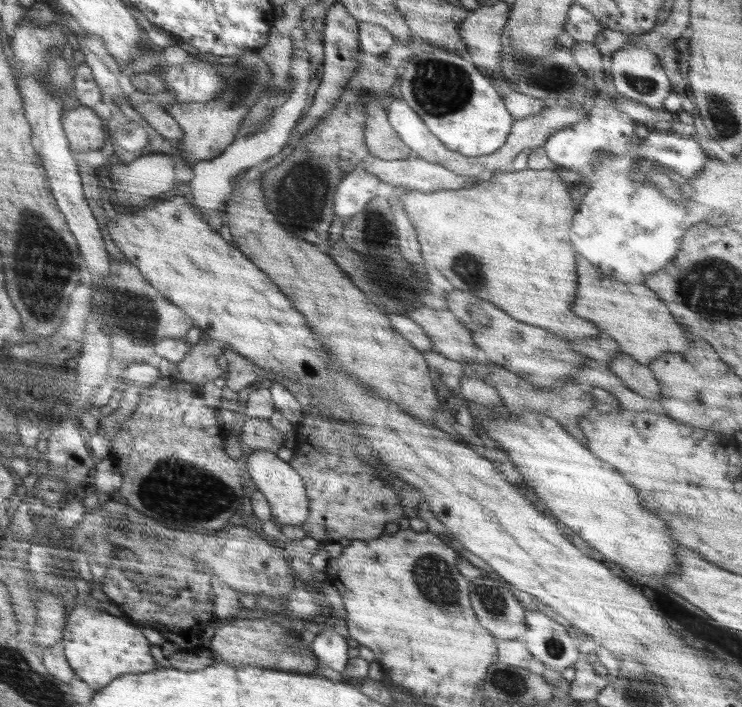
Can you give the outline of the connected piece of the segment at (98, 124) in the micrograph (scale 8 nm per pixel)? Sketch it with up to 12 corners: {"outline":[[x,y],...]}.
{"outline":[[91,107],[64,112],[61,125],[70,150],[98,150],[102,120]]}

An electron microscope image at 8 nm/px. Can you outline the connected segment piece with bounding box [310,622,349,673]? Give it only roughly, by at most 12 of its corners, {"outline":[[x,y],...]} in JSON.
{"outline":[[325,629],[310,638],[319,664],[343,672],[348,658],[344,636]]}

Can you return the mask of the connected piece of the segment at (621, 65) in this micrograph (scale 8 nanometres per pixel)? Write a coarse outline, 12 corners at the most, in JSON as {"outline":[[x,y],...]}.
{"outline":[[622,48],[610,72],[618,93],[662,110],[672,90],[658,56]]}

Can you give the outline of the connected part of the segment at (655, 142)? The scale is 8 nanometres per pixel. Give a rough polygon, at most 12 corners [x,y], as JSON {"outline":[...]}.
{"outline":[[654,132],[633,142],[642,160],[684,178],[702,172],[706,156],[699,140]]}

